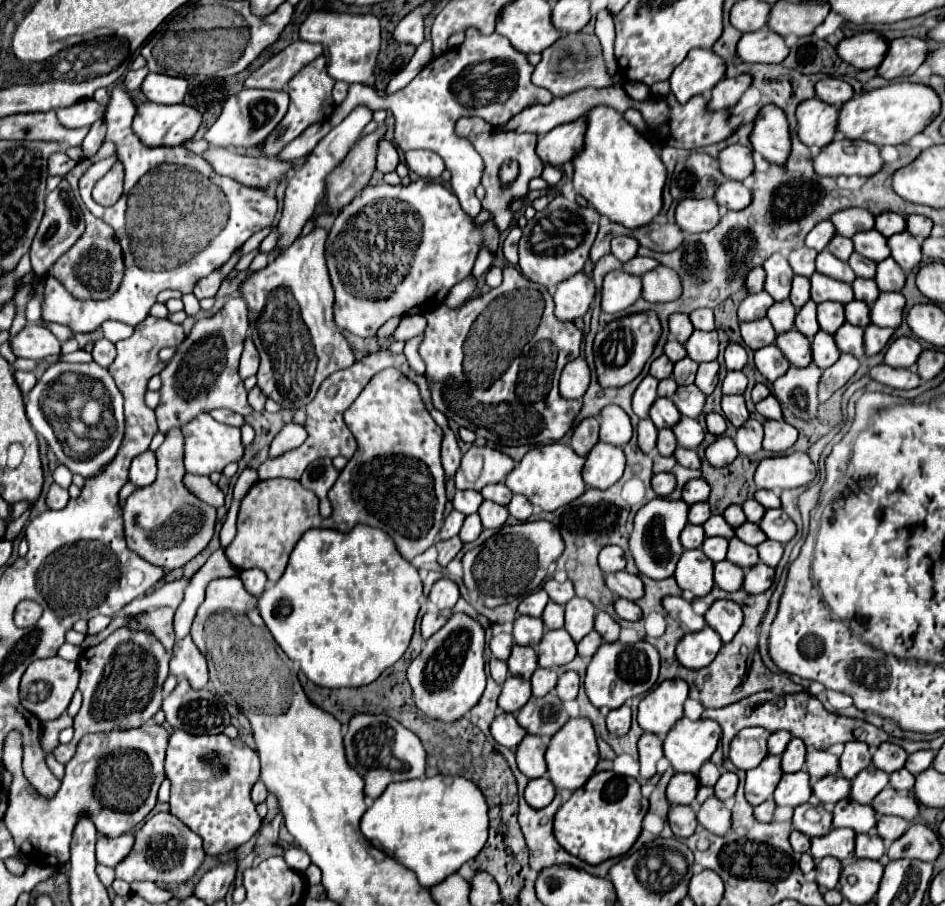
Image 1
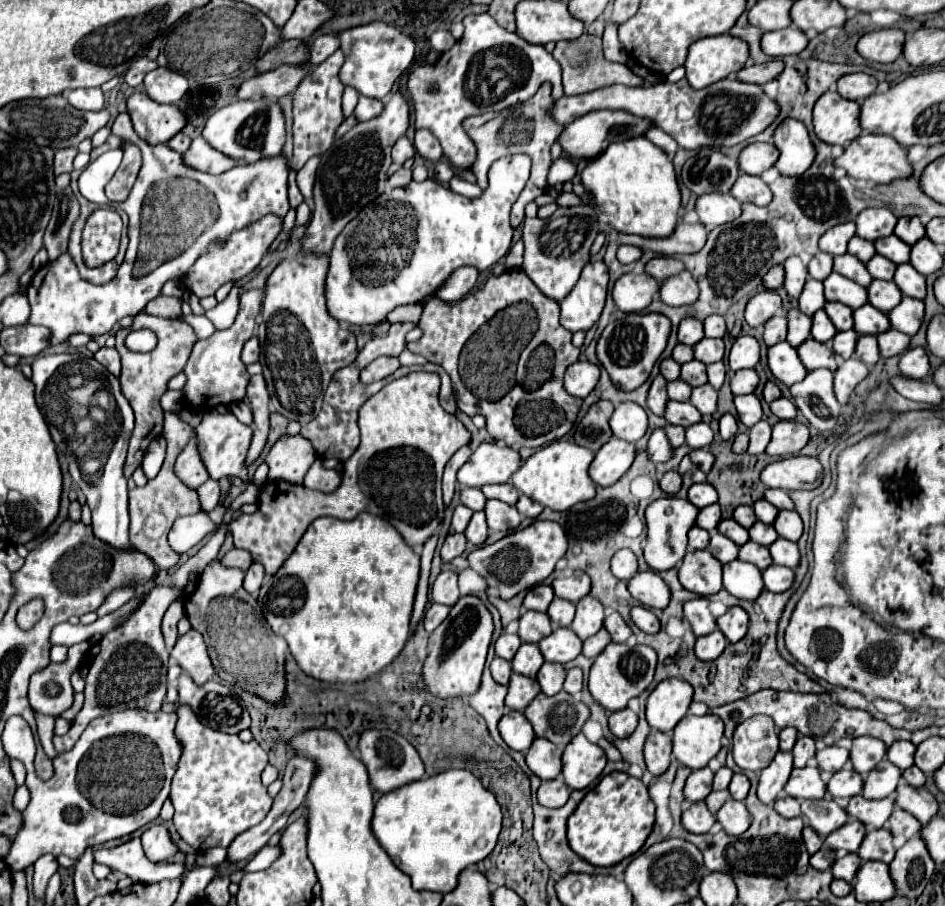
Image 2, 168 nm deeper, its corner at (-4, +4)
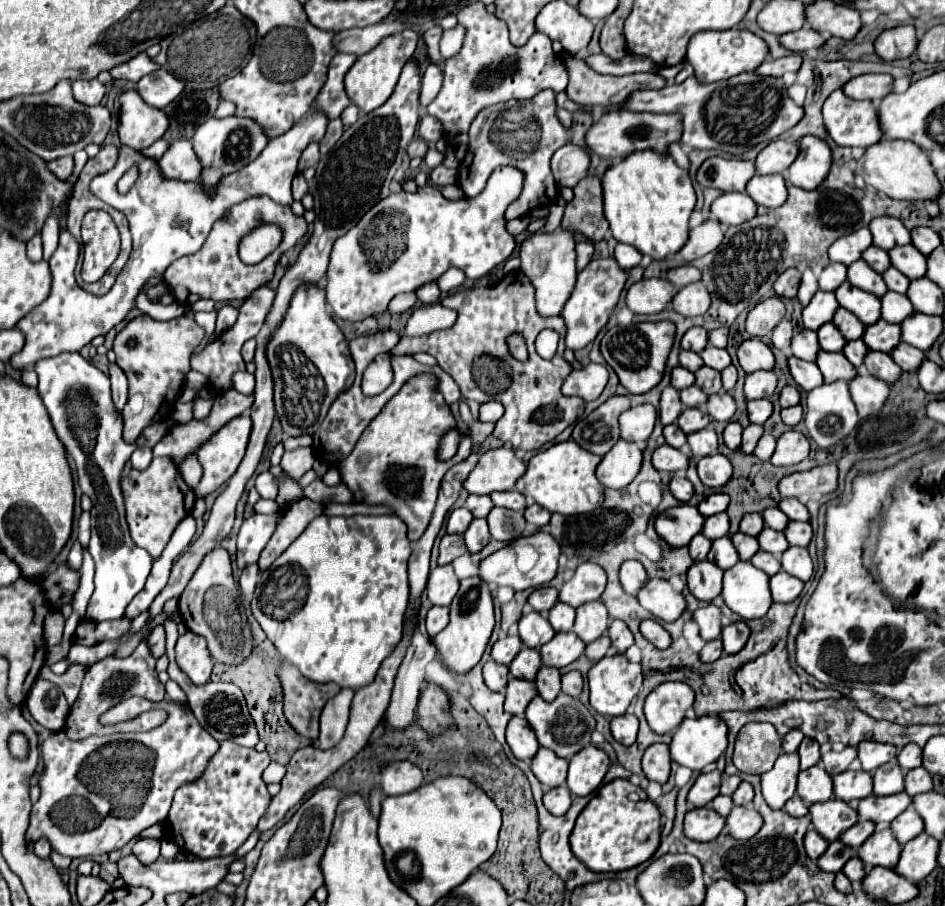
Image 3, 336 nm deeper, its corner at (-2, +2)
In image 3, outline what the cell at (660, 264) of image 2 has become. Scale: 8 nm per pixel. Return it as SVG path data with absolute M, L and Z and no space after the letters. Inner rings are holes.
M686 264L686 266L680 266L680 268L674 268L668 272L668 280L678 286L678 288L684 288L686 284L692 284L692 282L698 282L702 276L702 272L698 272L698 268L694 268L692 264Z

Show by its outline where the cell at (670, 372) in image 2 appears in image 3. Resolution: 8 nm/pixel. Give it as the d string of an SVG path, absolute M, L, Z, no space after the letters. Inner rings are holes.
M678 366L678 368L672 370L672 386L674 386L676 390L688 388L688 386L692 386L692 384L694 384L694 374L692 374L690 370L686 370L686 368L682 368L682 366Z

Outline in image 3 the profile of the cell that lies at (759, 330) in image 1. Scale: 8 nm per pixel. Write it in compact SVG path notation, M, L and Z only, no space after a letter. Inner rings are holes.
M782 320L772 334L772 344L780 350L786 350L790 346L792 338L794 338L794 326L788 320Z

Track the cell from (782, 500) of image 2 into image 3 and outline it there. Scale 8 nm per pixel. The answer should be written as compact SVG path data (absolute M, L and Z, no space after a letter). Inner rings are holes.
M782 498L780 510L790 518L790 520L800 520L800 522L810 522L810 512L808 508L796 500L796 498Z

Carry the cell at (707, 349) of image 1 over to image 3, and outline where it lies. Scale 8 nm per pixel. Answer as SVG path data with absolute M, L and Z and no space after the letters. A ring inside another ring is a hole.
M710 344L700 352L700 356L702 356L704 364L710 366L710 368L714 368L714 370L724 370L726 366L732 364L732 358L730 358L730 354L728 354L726 350L714 348L714 346L710 346Z

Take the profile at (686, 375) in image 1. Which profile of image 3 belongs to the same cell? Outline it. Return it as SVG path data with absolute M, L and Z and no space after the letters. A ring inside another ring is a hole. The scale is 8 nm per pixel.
M704 366L696 372L696 386L702 392L706 392L708 396L718 394L718 392L722 392L722 376L720 376L718 370L712 370L712 368Z

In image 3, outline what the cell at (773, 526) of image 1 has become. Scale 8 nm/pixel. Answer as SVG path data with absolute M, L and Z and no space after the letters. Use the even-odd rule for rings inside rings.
M788 522L786 530L784 530L790 546L808 546L814 532L812 532L812 526L808 522Z

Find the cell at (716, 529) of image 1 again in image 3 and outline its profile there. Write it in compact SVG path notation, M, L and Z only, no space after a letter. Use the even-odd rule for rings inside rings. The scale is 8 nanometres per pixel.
M742 532L734 534L732 542L734 542L734 546L736 546L738 554L740 554L740 560L750 560L750 556L754 556L760 550L758 540L754 536L746 536Z

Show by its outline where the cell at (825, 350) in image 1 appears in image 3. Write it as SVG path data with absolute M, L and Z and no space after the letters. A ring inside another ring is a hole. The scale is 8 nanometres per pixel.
M852 340L852 342L848 342L846 348L844 348L844 356L846 356L854 366L862 366L862 360L864 360L864 356L866 356L868 350L870 350L870 348L866 348L864 340Z

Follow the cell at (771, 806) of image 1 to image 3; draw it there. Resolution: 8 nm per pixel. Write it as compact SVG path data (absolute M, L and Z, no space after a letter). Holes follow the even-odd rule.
M794 794L794 796L786 802L784 810L786 810L790 816L806 816L806 814L808 814L808 806L800 800L798 794Z

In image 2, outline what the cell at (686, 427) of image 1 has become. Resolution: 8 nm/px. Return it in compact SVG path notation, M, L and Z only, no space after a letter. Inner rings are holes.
M696 422L696 426L686 428L686 444L696 450L696 448L708 448L712 442L712 428L706 422Z

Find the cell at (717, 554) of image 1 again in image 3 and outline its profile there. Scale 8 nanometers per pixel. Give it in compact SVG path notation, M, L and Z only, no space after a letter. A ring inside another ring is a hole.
M722 536L722 538L716 538L712 542L712 550L708 554L708 560L714 562L718 568L726 570L726 568L732 568L740 558L738 558L738 552L730 540L730 536Z

